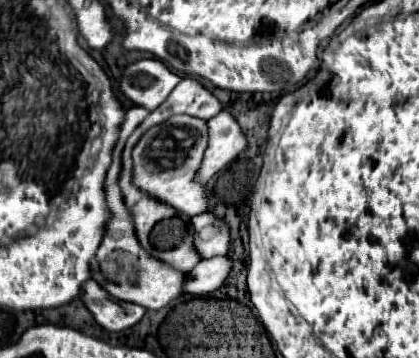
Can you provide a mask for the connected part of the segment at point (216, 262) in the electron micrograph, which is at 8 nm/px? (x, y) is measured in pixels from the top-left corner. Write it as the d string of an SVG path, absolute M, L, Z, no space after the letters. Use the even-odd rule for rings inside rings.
M216 256L202 260L190 274L188 284L184 284L184 290L194 296L206 296L212 294L222 286L222 282L228 278L232 270L232 260L228 256Z

